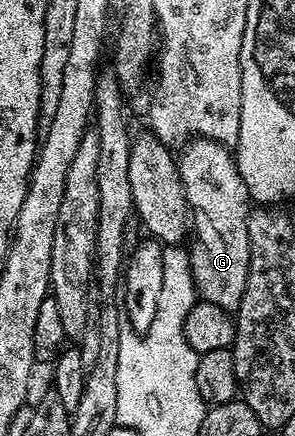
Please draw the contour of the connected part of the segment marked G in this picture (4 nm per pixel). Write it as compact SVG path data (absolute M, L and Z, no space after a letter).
M194 137L181 151L177 156L178 172L192 212L192 231L198 234L198 240L188 247L195 292L205 302L220 305L231 313L237 312L244 297L250 264L250 194L238 172L235 156L227 144L218 143L215 139Z

